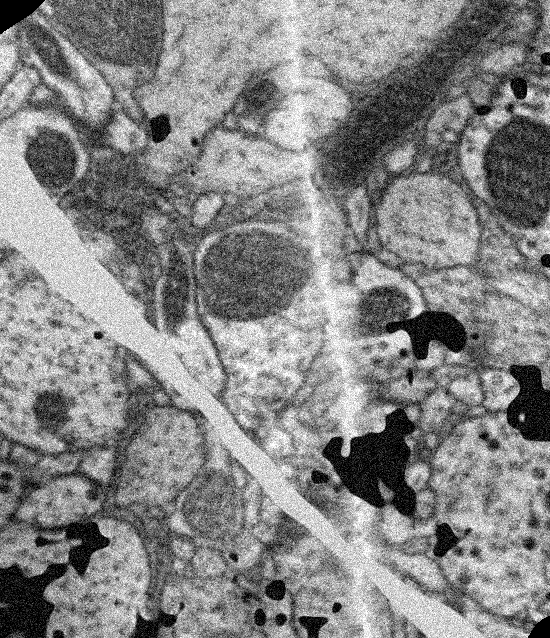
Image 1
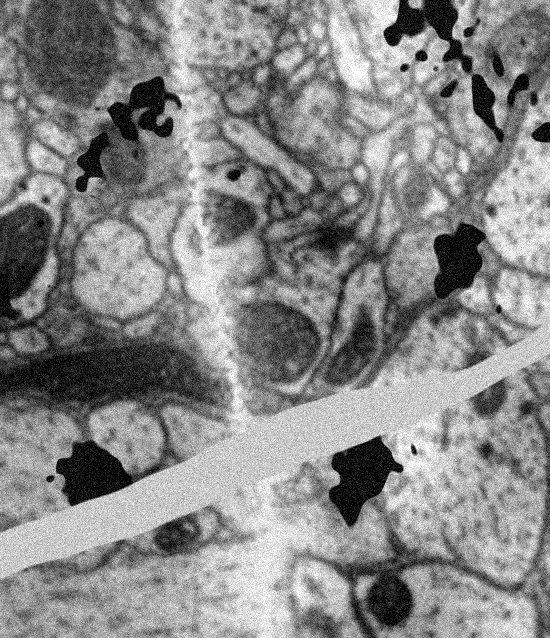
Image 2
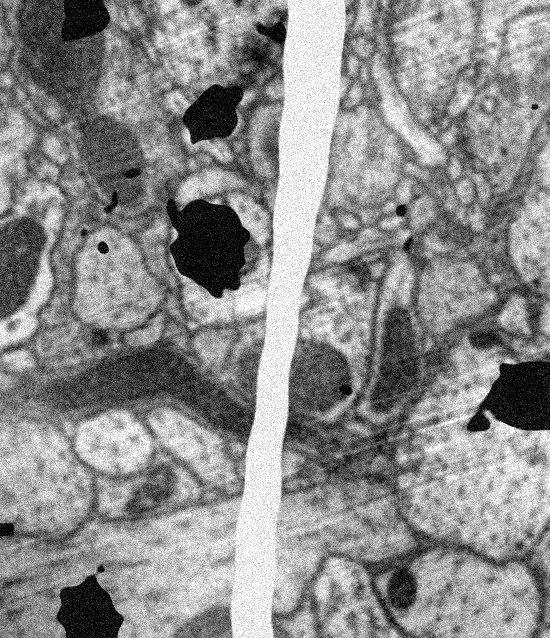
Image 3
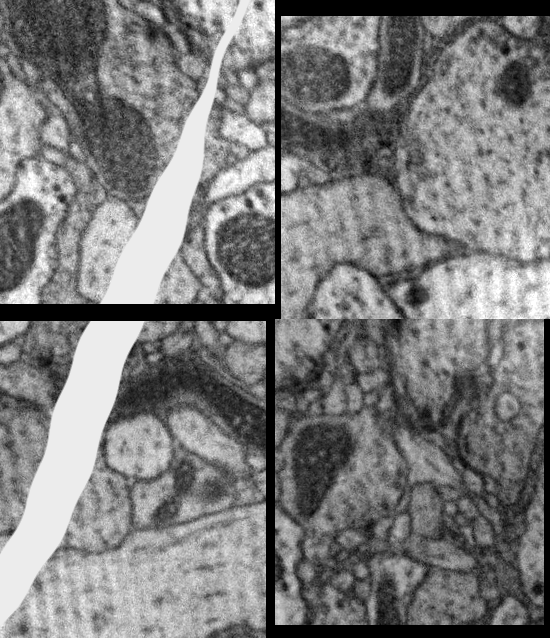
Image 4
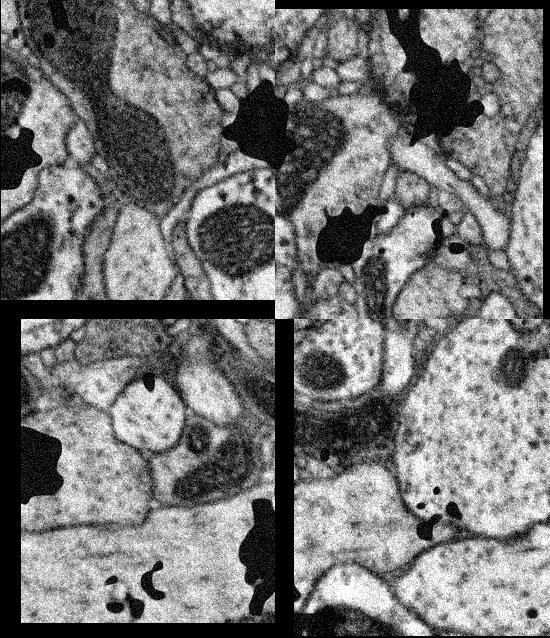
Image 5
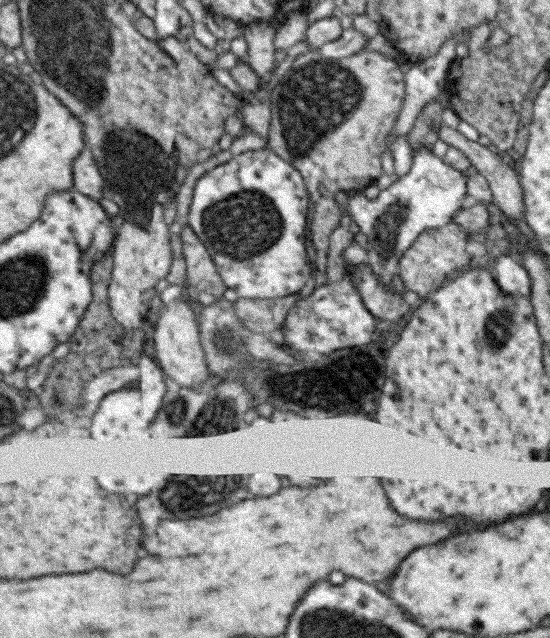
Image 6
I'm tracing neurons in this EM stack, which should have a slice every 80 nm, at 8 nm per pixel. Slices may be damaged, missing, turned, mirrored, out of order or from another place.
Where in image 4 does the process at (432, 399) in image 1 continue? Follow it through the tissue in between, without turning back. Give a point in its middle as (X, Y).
(265, 102)

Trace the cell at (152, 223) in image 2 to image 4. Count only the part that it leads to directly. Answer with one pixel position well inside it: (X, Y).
(196, 248)

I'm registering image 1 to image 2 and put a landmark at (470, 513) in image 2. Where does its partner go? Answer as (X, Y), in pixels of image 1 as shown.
(0, 321)

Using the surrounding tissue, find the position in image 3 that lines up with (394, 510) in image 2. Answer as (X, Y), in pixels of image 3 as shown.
(406, 500)

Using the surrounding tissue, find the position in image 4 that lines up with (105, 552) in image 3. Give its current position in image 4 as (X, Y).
(134, 561)

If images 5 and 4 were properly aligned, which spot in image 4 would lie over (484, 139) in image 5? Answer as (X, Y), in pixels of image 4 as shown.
(502, 444)

